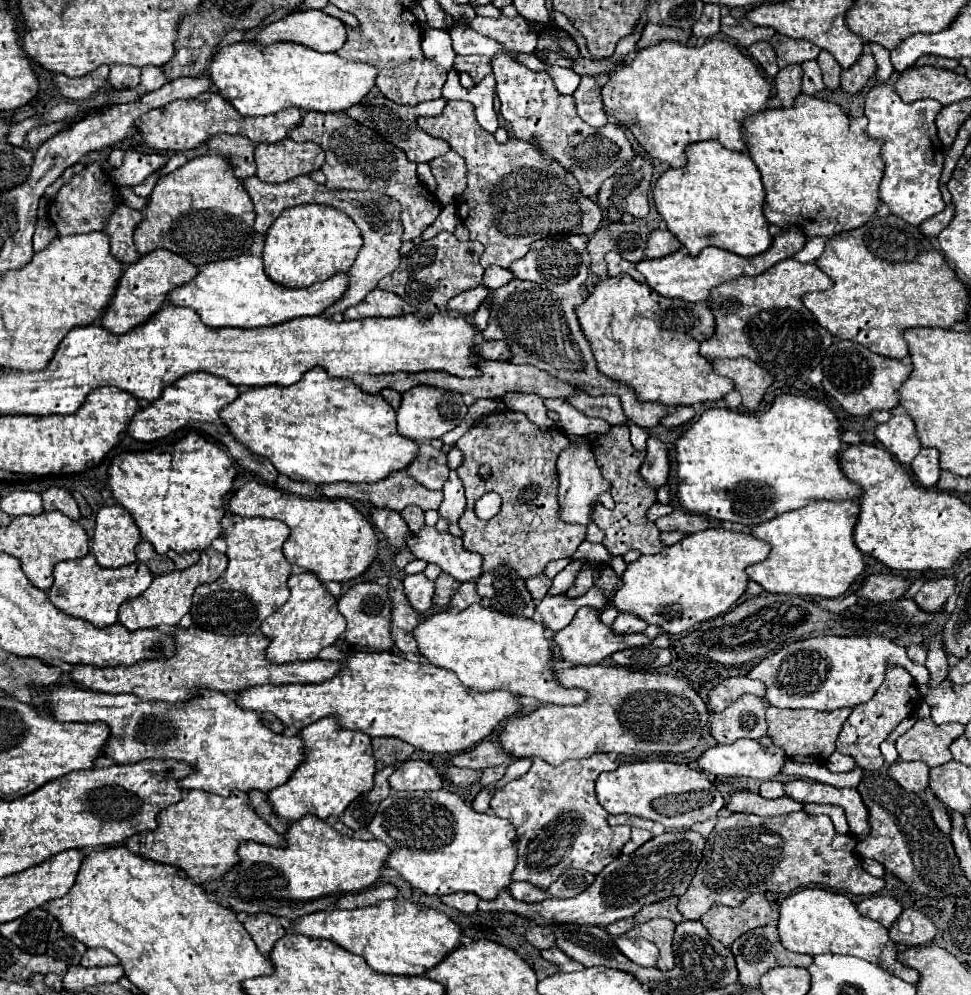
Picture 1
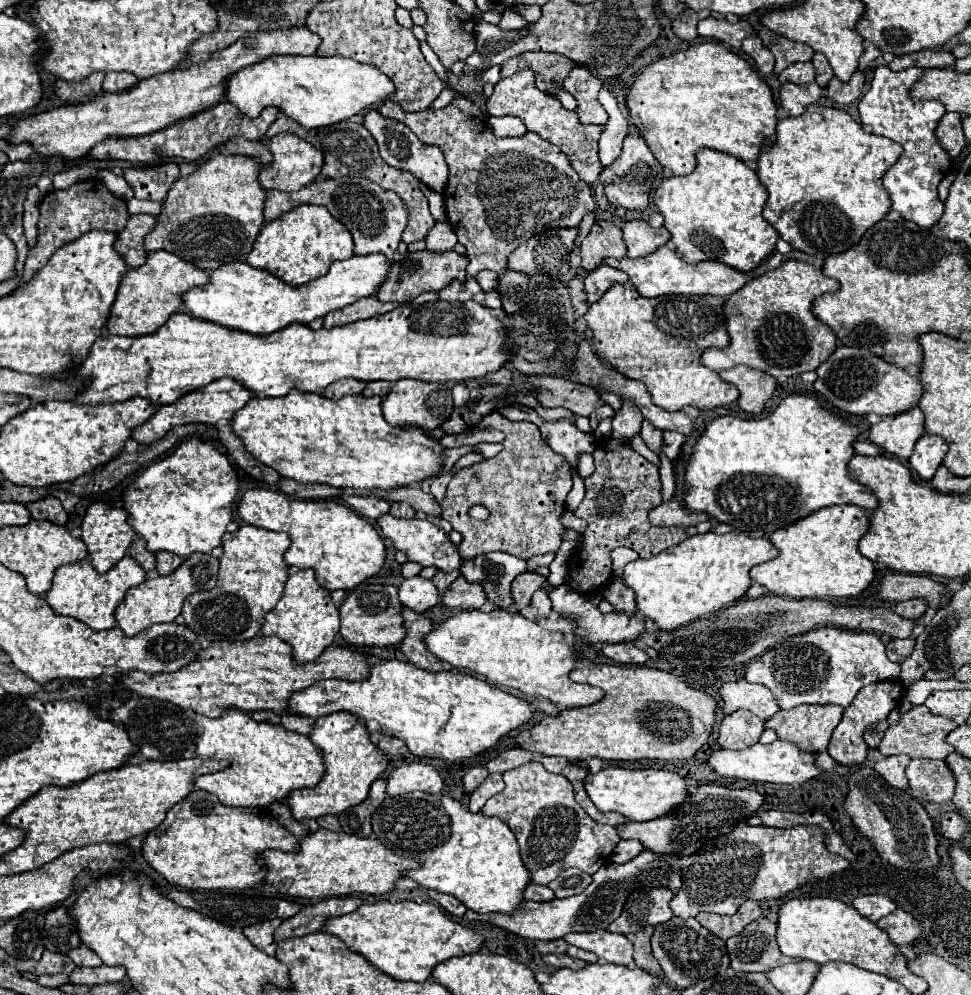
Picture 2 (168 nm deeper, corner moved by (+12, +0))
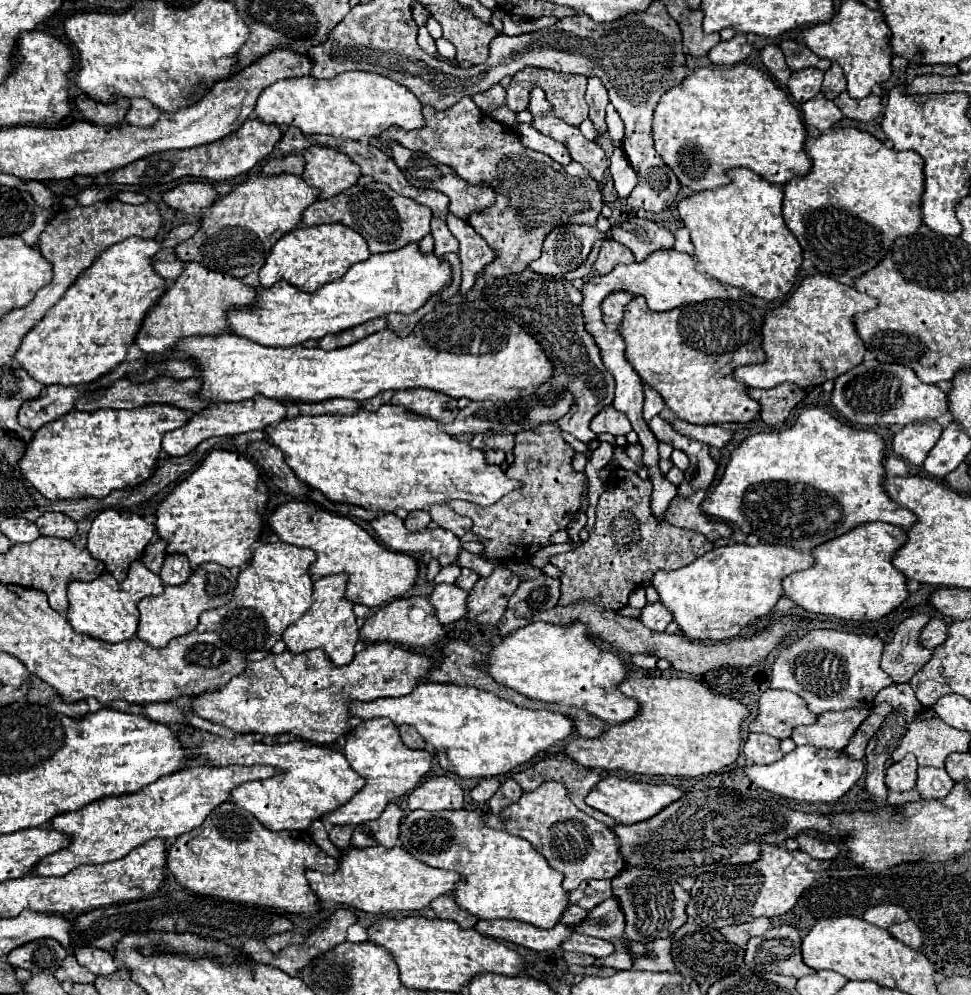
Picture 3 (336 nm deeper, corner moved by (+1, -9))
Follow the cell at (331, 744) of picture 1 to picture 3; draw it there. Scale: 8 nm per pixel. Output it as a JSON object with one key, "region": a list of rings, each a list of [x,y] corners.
{"region":[[[376,718],[358,724],[354,732],[346,738],[344,754],[350,766],[366,780],[366,786],[358,794],[354,794],[348,804],[340,806],[336,812],[330,812],[328,816],[322,816],[322,822],[326,824],[356,826],[380,818],[386,804],[412,792],[424,780],[424,776],[432,768],[432,758],[434,758],[432,752],[428,750],[408,748],[400,738],[398,726],[388,718]]]}

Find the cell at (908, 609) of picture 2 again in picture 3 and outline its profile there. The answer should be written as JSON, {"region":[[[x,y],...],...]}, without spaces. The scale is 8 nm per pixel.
{"region":[[[914,614],[906,618],[890,644],[884,646],[882,654],[882,670],[896,682],[908,682],[930,658],[933,650],[920,646],[918,638],[922,628],[928,624],[928,614]]]}

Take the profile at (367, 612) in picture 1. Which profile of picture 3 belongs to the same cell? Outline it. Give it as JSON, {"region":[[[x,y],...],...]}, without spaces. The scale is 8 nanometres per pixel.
{"region":[[[398,598],[386,606],[382,606],[374,616],[364,620],[364,626],[360,630],[360,638],[368,644],[374,642],[392,642],[398,646],[408,648],[426,648],[436,642],[440,642],[446,636],[444,626],[436,620],[434,608],[428,598]]]}

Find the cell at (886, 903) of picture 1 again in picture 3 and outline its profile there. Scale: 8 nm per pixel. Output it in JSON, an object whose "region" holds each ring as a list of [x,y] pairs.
{"region":[[[880,904],[874,908],[868,908],[864,914],[864,920],[878,926],[878,928],[888,928],[892,924],[898,922],[906,922],[910,916],[902,906],[894,906],[894,904]]]}

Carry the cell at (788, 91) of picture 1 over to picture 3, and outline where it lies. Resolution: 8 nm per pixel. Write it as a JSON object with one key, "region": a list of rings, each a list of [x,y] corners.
{"region":[[[816,94],[812,100],[802,104],[802,112],[804,112],[804,122],[818,128],[820,132],[834,128],[844,114],[836,108],[836,104],[832,100],[826,100],[824,94]]]}

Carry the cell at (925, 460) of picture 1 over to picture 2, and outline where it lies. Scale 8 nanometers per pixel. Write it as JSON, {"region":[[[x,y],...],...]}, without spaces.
{"region":[[[923,435],[913,449],[913,455],[909,459],[911,469],[921,477],[921,481],[929,481],[937,467],[941,465],[943,457],[947,453],[947,445],[941,437],[935,435]]]}

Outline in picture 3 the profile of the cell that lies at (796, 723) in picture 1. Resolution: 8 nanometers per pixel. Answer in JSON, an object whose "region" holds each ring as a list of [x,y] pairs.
{"region":[[[850,708],[842,712],[826,712],[820,714],[818,722],[812,726],[800,726],[792,734],[792,740],[802,746],[820,746],[832,750],[844,750],[850,736],[858,730],[858,726],[868,718],[868,708]]]}

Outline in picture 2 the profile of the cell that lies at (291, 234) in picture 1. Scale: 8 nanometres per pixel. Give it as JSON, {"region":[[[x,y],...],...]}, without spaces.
{"region":[[[301,205],[267,223],[259,231],[247,263],[257,269],[269,271],[289,285],[303,285],[307,281],[323,277],[329,271],[331,263],[349,259],[351,255],[351,233],[333,215],[321,205]]]}

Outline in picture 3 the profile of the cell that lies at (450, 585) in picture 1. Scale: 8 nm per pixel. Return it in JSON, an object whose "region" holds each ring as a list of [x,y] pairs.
{"region":[[[462,568],[462,574],[460,574],[460,578],[456,580],[456,584],[460,586],[460,588],[466,588],[468,592],[474,588],[474,584],[478,582],[478,574],[476,572],[472,572],[472,570],[468,570],[468,568]]]}

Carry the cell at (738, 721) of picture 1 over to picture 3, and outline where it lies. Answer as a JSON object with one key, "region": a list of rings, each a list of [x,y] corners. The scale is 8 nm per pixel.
{"region":[[[748,734],[748,740],[744,742],[744,754],[746,760],[754,764],[774,764],[784,756],[780,752],[780,740],[768,734]]]}

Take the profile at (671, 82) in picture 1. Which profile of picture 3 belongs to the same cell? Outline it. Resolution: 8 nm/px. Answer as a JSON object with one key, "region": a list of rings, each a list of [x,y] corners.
{"region":[[[748,64],[696,68],[692,76],[686,76],[680,86],[674,86],[660,98],[654,112],[652,132],[656,152],[662,156],[664,164],[670,166],[680,184],[688,186],[692,192],[714,190],[730,184],[728,170],[740,166],[750,168],[758,176],[780,186],[794,178],[804,178],[812,168],[812,160],[804,152],[806,126],[798,108],[788,100],[786,92],[776,86],[770,74]]]}

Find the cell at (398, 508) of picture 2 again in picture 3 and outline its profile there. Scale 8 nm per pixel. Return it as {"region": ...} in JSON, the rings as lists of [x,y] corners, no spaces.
{"region":[[[424,510],[424,512],[410,512],[404,524],[408,530],[422,530],[428,526],[428,522],[430,522],[430,514]]]}

